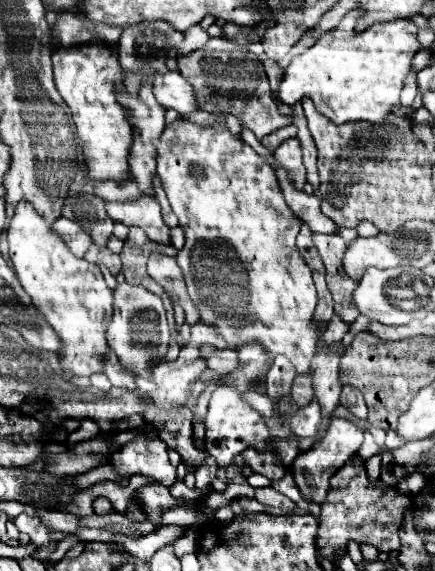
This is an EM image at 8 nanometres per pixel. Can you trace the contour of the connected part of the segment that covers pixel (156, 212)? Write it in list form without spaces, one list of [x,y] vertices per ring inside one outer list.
[[[142,195],[140,199],[132,199],[132,201],[124,201],[124,203],[106,203],[106,213],[112,221],[116,223],[124,223],[126,227],[142,227],[146,231],[146,235],[162,245],[170,243],[170,229],[166,227],[162,213],[160,213],[160,205],[156,199]]]

